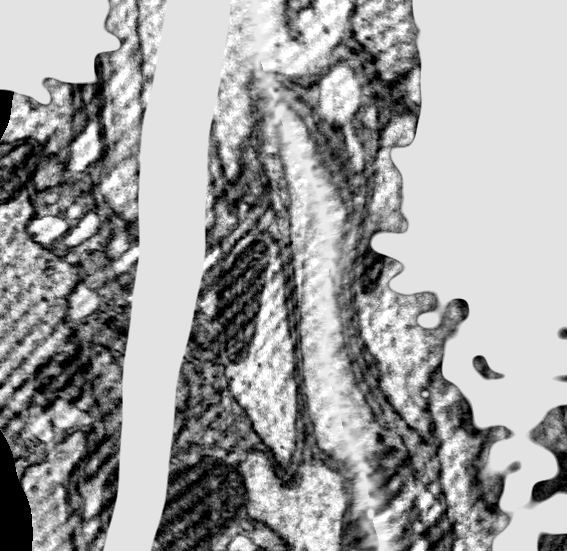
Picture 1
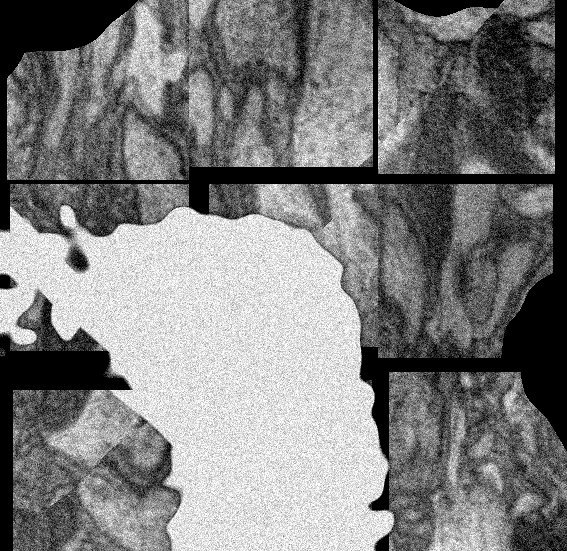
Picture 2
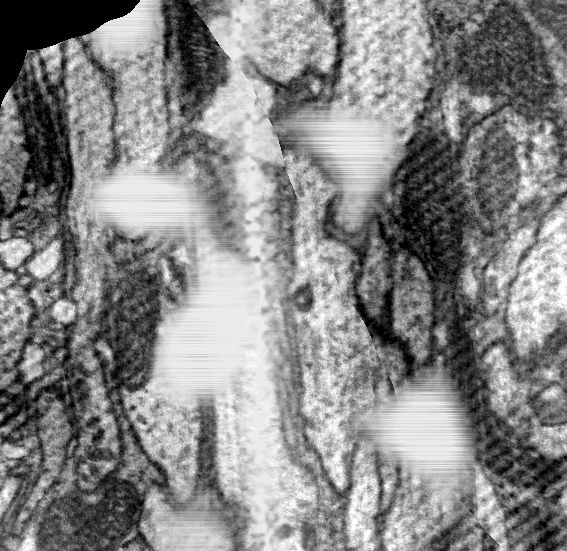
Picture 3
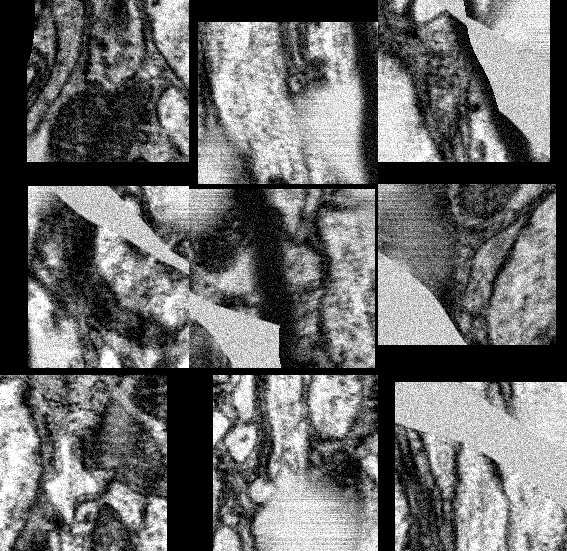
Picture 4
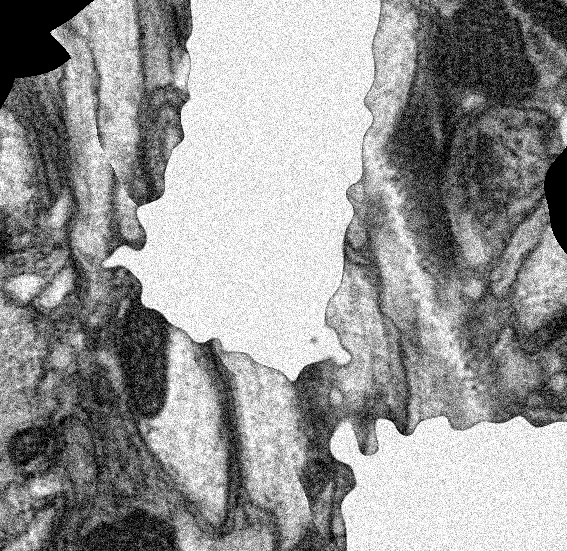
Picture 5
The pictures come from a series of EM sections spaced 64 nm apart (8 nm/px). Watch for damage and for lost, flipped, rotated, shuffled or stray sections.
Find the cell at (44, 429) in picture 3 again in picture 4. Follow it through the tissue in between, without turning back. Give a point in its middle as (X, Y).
(70, 15)

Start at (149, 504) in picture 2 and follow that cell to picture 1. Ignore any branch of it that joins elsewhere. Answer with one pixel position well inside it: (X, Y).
(308, 513)

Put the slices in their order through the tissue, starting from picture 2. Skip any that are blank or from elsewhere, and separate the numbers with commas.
2, 1, 5, 3, 4

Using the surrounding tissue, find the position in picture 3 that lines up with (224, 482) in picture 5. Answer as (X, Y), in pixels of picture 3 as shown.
(198, 450)

